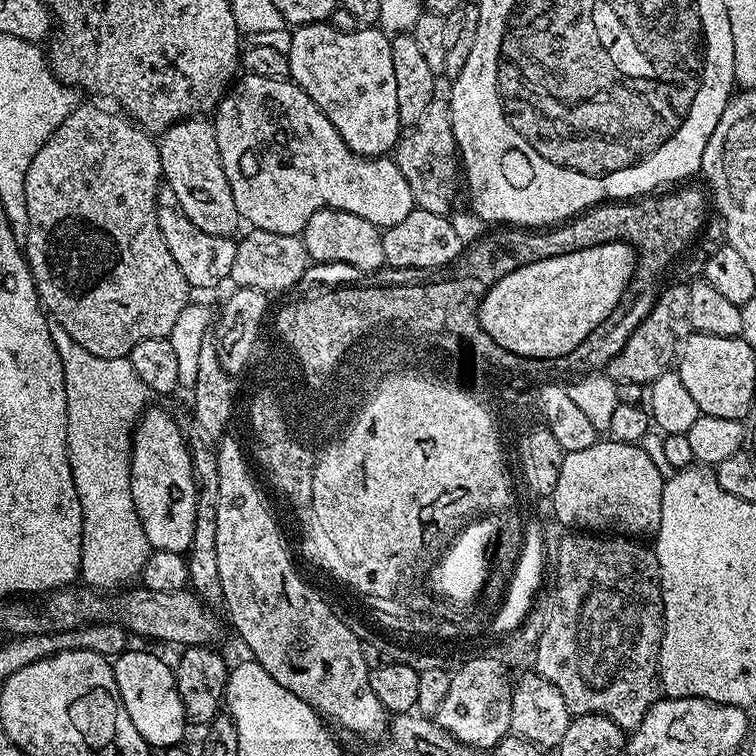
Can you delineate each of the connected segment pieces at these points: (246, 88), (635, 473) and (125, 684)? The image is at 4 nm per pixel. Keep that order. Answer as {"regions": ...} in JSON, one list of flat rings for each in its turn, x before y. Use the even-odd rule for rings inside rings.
{"regions":[[[245,75,243,79,244,81,240,85,238,85,239,83,235,85,235,88,237,87,236,93,234,93,234,88,231,94,225,95,224,99,220,101,214,112,214,123,222,166,226,170,226,178,230,182,230,190,234,194,234,206,238,206,241,217,247,223,249,220,249,225,252,228,261,228,267,232,295,236,303,233,306,222,315,212,323,208,337,208,338,210,346,210,350,214,358,214,358,218,366,218,371,224,375,224,377,228,383,230,394,226,394,222,402,222,402,218,406,218,406,214,412,212,414,205,410,194,410,186,406,186,406,178,402,178,402,170,398,170,396,163,389,162,384,158,360,156,358,153,350,151,346,142,338,134,338,130,334,130,330,118,326,118,326,114,322,114,320,107,291,79,271,80,270,78,258,78,250,75]],[[597,440,589,449,565,453,562,462,561,473,558,474,557,485,554,486,554,494,550,498,555,518,564,526,570,526,572,530,586,532,605,532,622,536,639,536,644,532,654,534,660,528,662,518,662,490,664,489,665,477,661,474,653,462,653,455,646,452,641,445,630,443,618,443,613,440]],[[125,650,115,657,112,669,118,682,120,701,126,706,126,714,130,714,130,722,134,722,134,730,142,734,149,746,163,750,181,743,184,736,186,717,182,698,176,689,176,673,164,660,159,660,152,652,132,652]]]}

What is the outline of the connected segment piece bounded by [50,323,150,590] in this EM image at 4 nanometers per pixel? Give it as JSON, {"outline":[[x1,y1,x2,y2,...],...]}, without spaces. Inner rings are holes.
{"outline":[[51,325,52,341,62,360,64,389,66,390,66,446,68,461,72,467,72,477,76,493,82,506,82,542,80,543,79,579,89,588,116,590,119,584,132,580,144,571,150,545,146,530,138,518,134,506,130,474,132,473,132,434,140,419,149,407,150,393,147,386,134,374,127,358,98,358,90,350,82,350,62,326]]}

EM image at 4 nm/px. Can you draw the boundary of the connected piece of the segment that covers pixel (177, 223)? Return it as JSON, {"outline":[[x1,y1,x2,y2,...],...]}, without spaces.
{"outline":[[167,186,161,187,160,193,156,195,156,213,158,230,162,230,166,247,170,249,174,262,178,262,178,270,182,270,189,289,216,288,231,277,237,245,232,236,215,236,206,234,206,230,198,230,198,226,186,218,178,202,178,194,174,194,174,190]]}

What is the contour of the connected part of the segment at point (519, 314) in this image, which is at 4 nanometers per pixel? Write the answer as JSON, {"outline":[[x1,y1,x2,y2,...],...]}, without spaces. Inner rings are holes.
{"outline":[[599,244,598,246,590,246,586,250,578,250,570,254,562,254,554,258,546,258,539,260,533,264,522,266,518,270,508,272,501,280,487,285,487,292,481,300,480,304,480,322,482,330,486,332,498,344,507,351,512,351,515,355,525,356,526,359,532,360,556,360,561,356,570,355,571,352,577,351,601,327,605,318,614,310,615,307,625,299,628,291,628,284,631,282,632,276,638,272,638,253,636,249,630,247,629,244]]}

